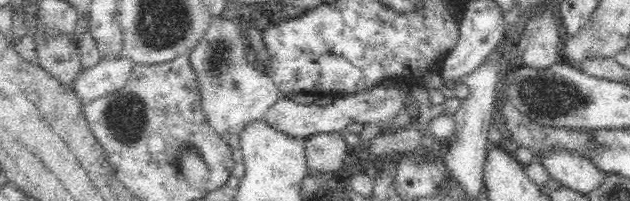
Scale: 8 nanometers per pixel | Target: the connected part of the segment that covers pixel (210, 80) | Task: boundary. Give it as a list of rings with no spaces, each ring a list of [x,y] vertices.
[[[216,16],[206,34],[188,56],[200,79],[200,95],[202,95],[203,106],[207,110],[208,123],[222,136],[225,136],[226,132],[239,136],[244,124],[262,119],[264,113],[278,100],[276,85],[265,74],[254,68],[248,52],[248,43],[246,43],[245,25],[244,22],[231,17]]]

